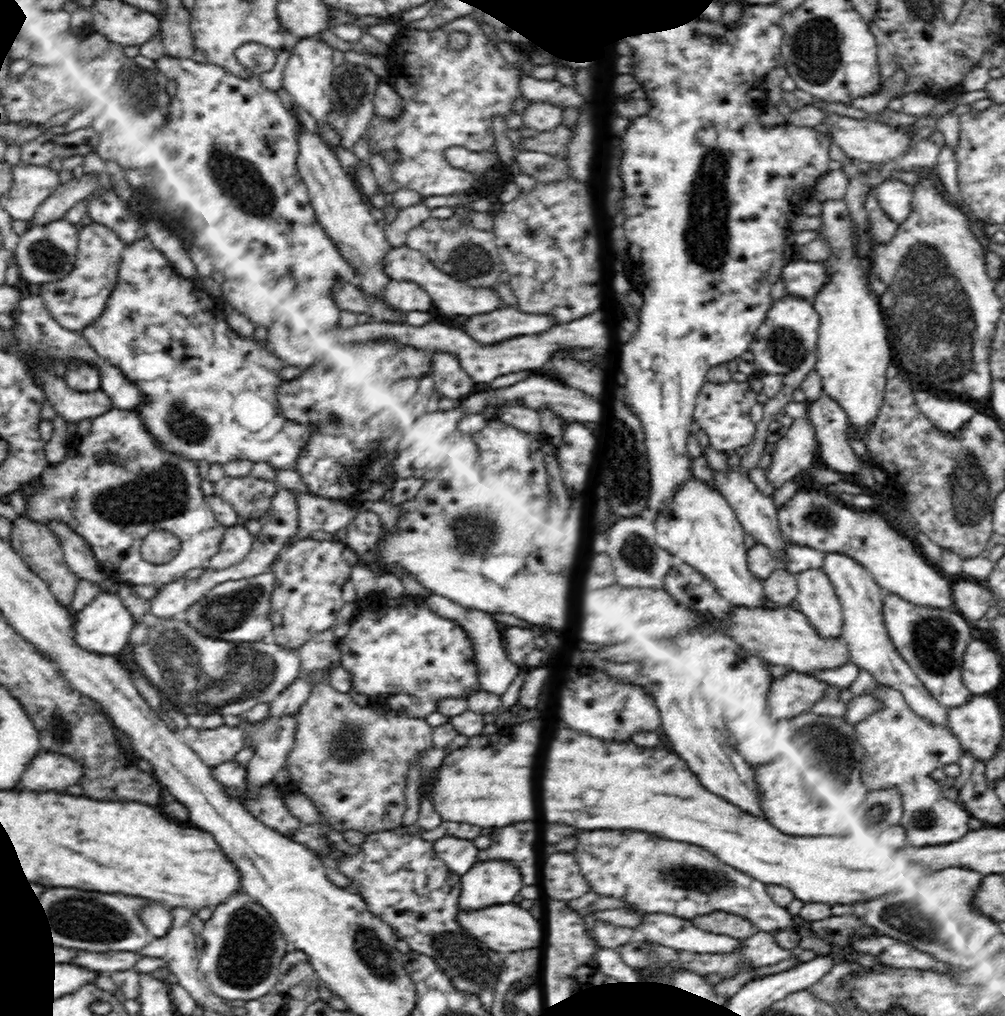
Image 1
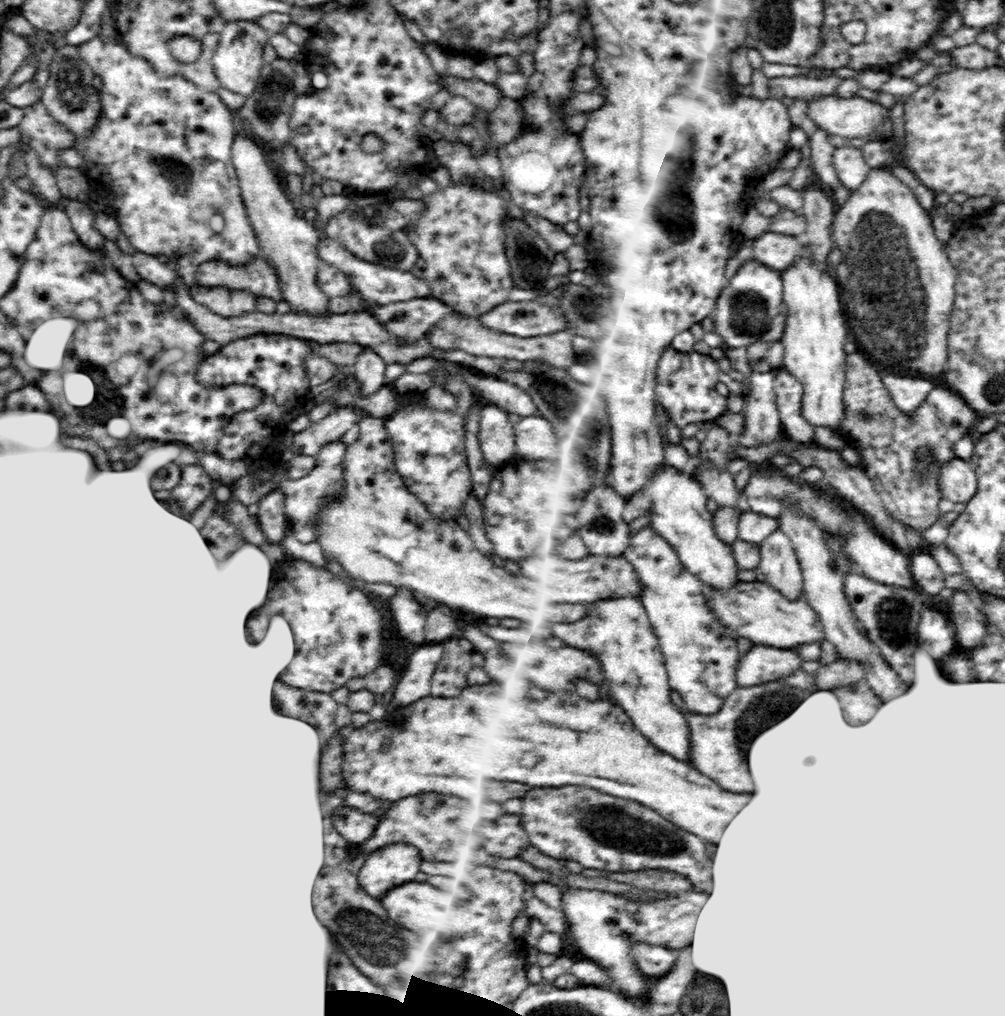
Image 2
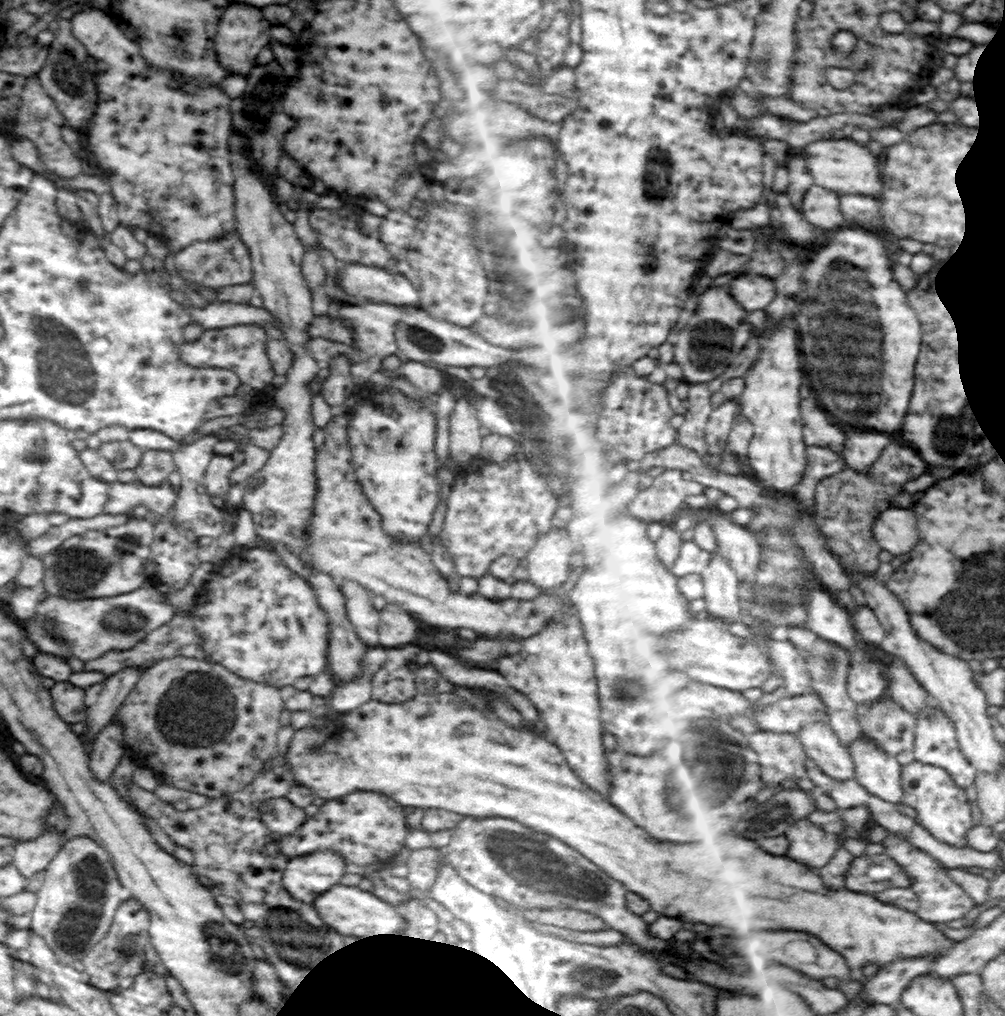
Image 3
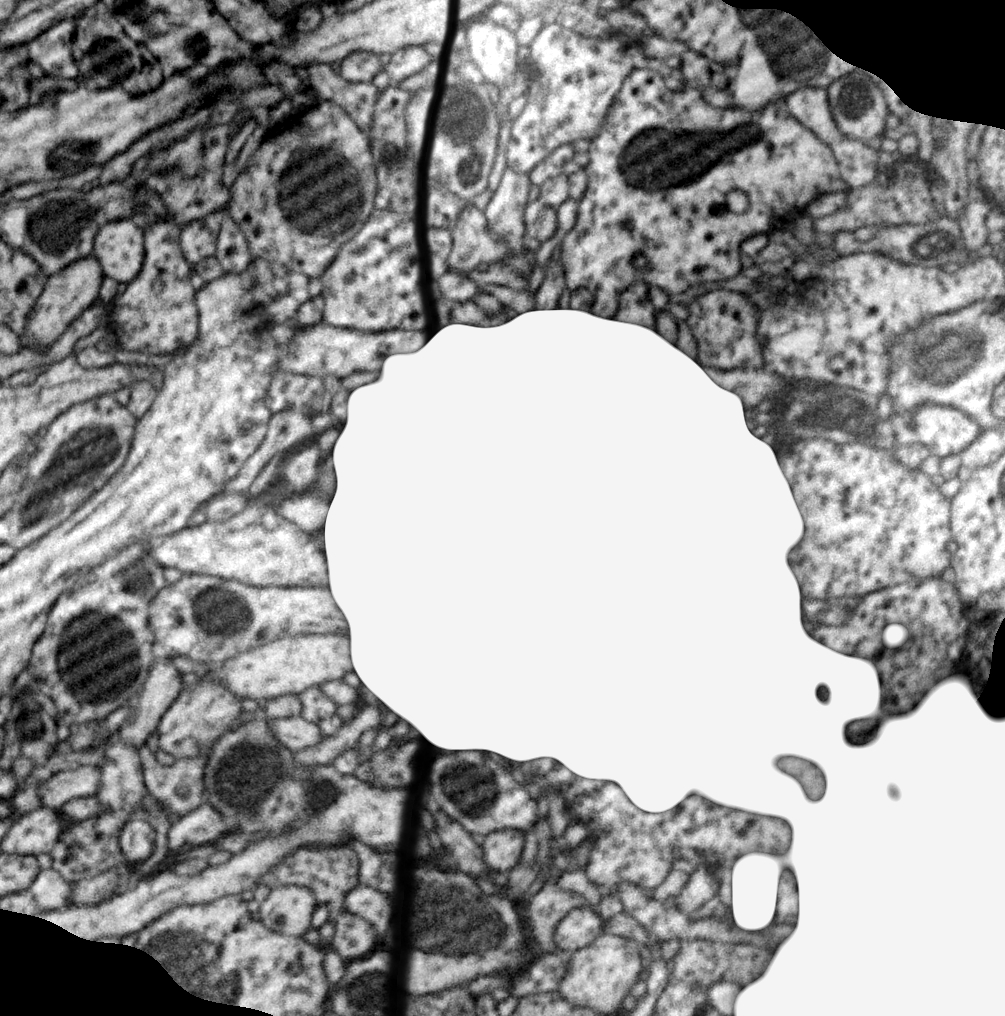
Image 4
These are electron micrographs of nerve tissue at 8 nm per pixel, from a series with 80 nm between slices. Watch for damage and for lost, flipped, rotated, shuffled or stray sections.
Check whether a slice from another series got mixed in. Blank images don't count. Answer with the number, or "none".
none

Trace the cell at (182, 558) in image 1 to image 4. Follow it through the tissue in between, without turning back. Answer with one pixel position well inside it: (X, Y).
(575, 77)

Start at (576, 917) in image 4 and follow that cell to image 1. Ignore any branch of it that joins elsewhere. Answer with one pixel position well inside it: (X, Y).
(896, 198)

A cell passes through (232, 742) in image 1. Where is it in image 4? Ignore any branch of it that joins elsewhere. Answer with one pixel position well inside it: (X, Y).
(363, 66)

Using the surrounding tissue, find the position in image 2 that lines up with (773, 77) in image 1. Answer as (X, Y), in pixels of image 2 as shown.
(736, 51)

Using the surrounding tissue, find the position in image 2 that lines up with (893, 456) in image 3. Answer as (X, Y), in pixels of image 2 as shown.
(940, 401)

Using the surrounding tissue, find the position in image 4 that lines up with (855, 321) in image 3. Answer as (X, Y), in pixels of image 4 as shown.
(441, 932)

